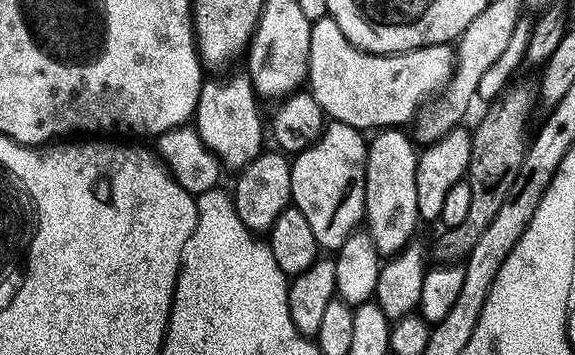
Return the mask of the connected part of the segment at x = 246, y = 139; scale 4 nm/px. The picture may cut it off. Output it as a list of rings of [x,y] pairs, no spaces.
[[[248,73],[233,74],[230,78],[217,78],[214,82],[202,81],[195,125],[203,144],[221,162],[226,171],[240,172],[255,156],[263,152],[267,142],[267,126],[257,107],[259,95],[253,91],[253,81]]]

